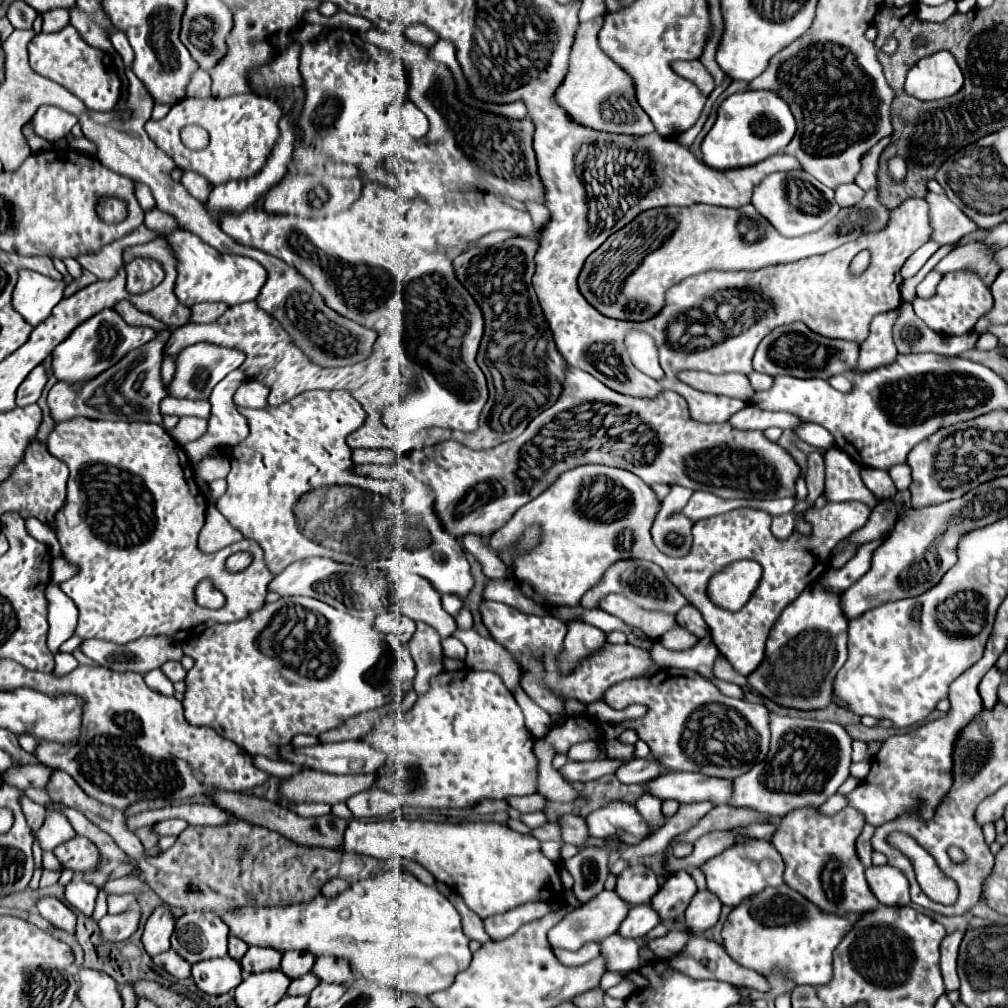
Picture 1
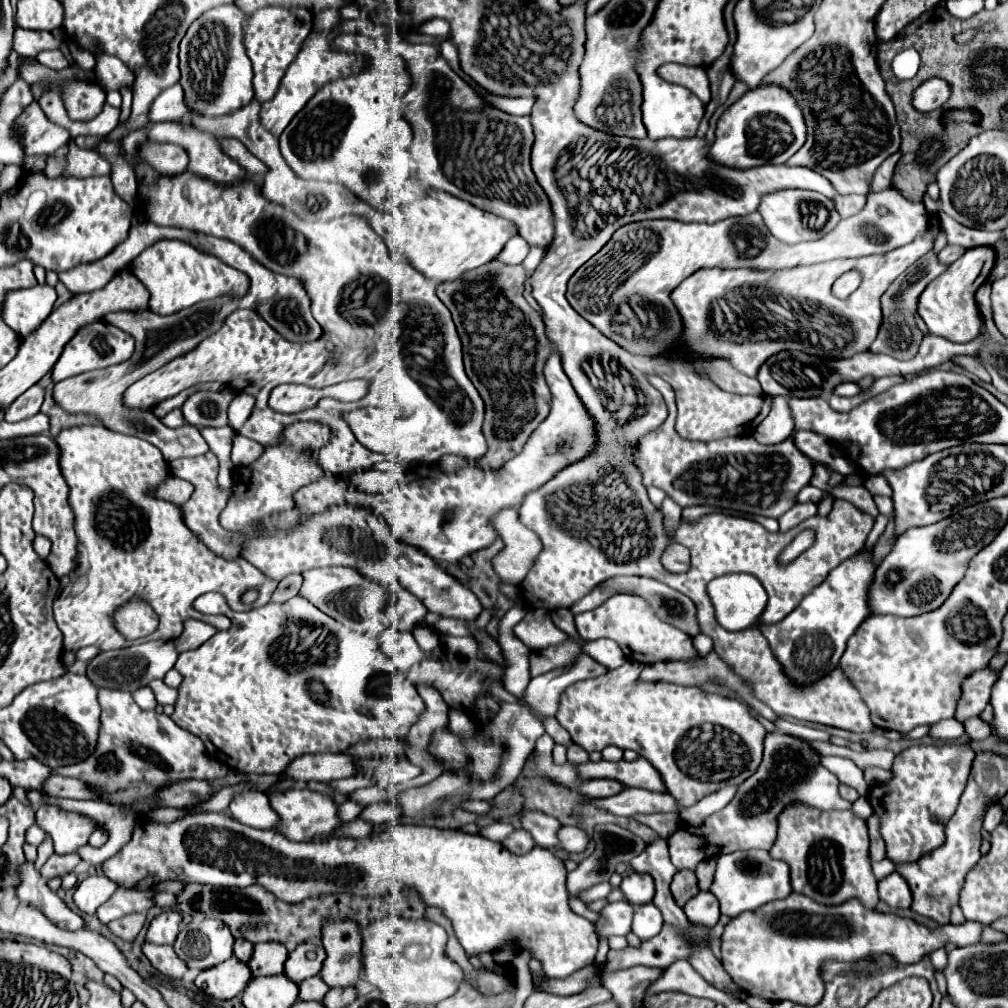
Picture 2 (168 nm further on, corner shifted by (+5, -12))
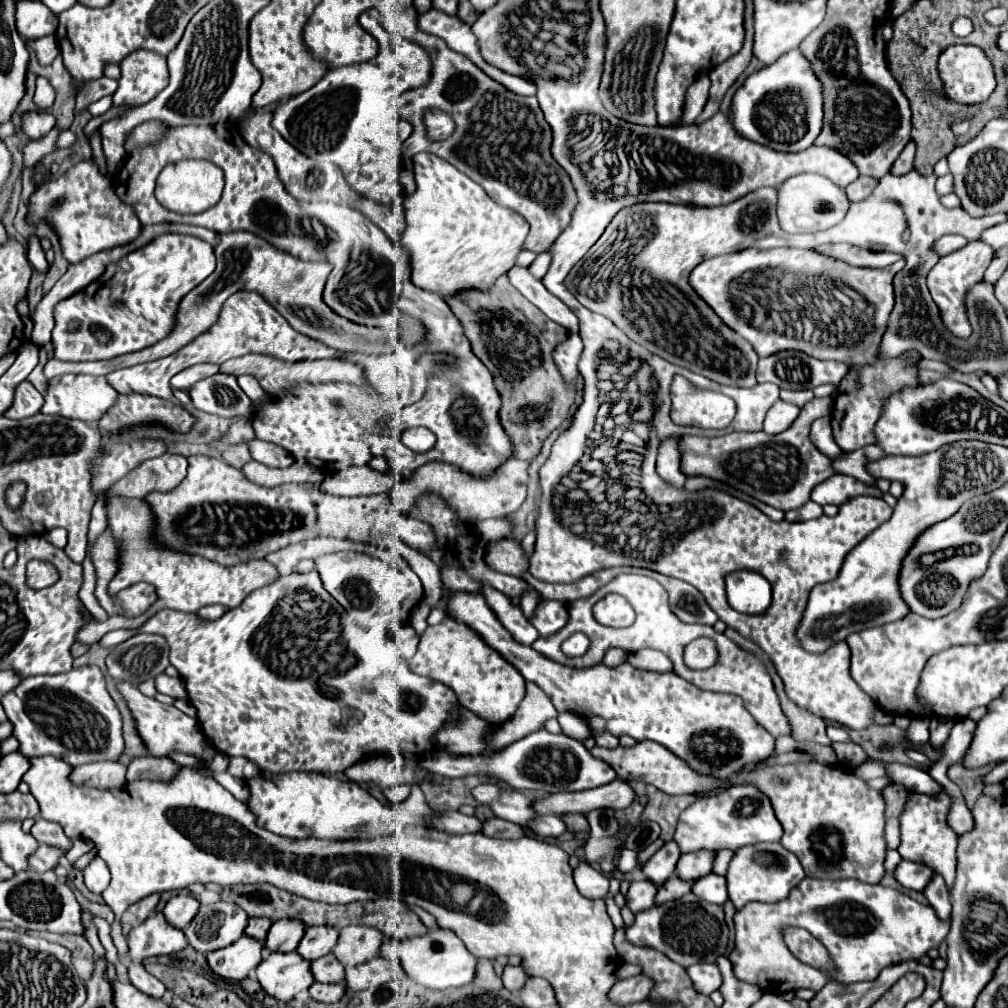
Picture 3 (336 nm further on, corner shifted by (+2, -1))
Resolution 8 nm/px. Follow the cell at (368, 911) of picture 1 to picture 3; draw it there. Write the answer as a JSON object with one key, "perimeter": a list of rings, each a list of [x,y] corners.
{"perimeter":[[[435,928],[431,930],[427,936],[417,936],[417,938],[403,938],[399,942],[387,938],[381,950],[383,958],[391,958],[391,956],[399,956],[407,976],[411,980],[415,980],[421,986],[427,986],[431,990],[443,990],[443,988],[457,988],[457,986],[465,986],[471,984],[475,978],[475,966],[477,966],[477,958],[467,952],[465,944],[453,934],[447,932],[443,928]]]}

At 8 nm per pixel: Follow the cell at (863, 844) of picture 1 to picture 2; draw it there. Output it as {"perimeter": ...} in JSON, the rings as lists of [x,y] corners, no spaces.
{"perimeter":[[[872,815],[868,819],[868,827],[870,827],[870,861],[882,861],[884,855],[884,843],[880,843],[880,833],[878,833],[878,823],[876,817]]]}

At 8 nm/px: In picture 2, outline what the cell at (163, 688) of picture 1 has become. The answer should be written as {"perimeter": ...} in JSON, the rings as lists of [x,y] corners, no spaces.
{"perimeter":[[[142,687],[142,689],[134,691],[132,697],[134,697],[134,701],[136,701],[142,709],[156,709],[156,705],[158,705],[158,703],[156,703],[156,697],[154,697],[154,693],[152,693],[150,687]]]}

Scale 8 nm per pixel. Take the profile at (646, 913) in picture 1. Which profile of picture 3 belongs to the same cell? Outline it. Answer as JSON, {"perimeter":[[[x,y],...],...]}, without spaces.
{"perimeter":[[[671,876],[669,880],[665,880],[661,886],[659,886],[659,892],[657,892],[657,898],[655,902],[667,902],[667,900],[675,900],[687,892],[691,892],[691,886],[693,882],[687,882],[687,880],[681,880],[679,876]]]}

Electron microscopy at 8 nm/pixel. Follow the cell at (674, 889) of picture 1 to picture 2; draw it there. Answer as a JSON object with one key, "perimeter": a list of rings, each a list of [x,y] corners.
{"perimeter":[[[678,871],[672,879],[670,891],[672,891],[676,905],[684,907],[698,893],[698,883],[696,883],[694,871]]]}

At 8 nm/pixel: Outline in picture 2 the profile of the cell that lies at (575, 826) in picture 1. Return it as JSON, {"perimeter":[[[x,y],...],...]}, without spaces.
{"perimeter":[[[530,811],[522,817],[522,827],[534,837],[538,847],[554,851],[558,847],[558,831],[560,831],[560,821],[540,813],[540,811]]]}

